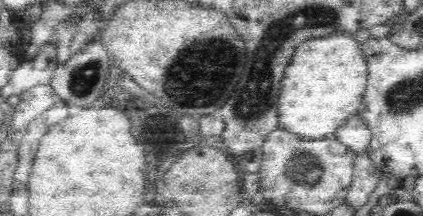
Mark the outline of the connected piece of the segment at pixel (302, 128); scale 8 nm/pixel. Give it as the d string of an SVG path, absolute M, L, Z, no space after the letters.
M350 34L309 39L296 47L282 79L279 127L304 141L335 134L349 117L357 115L367 84L367 65L360 43Z

